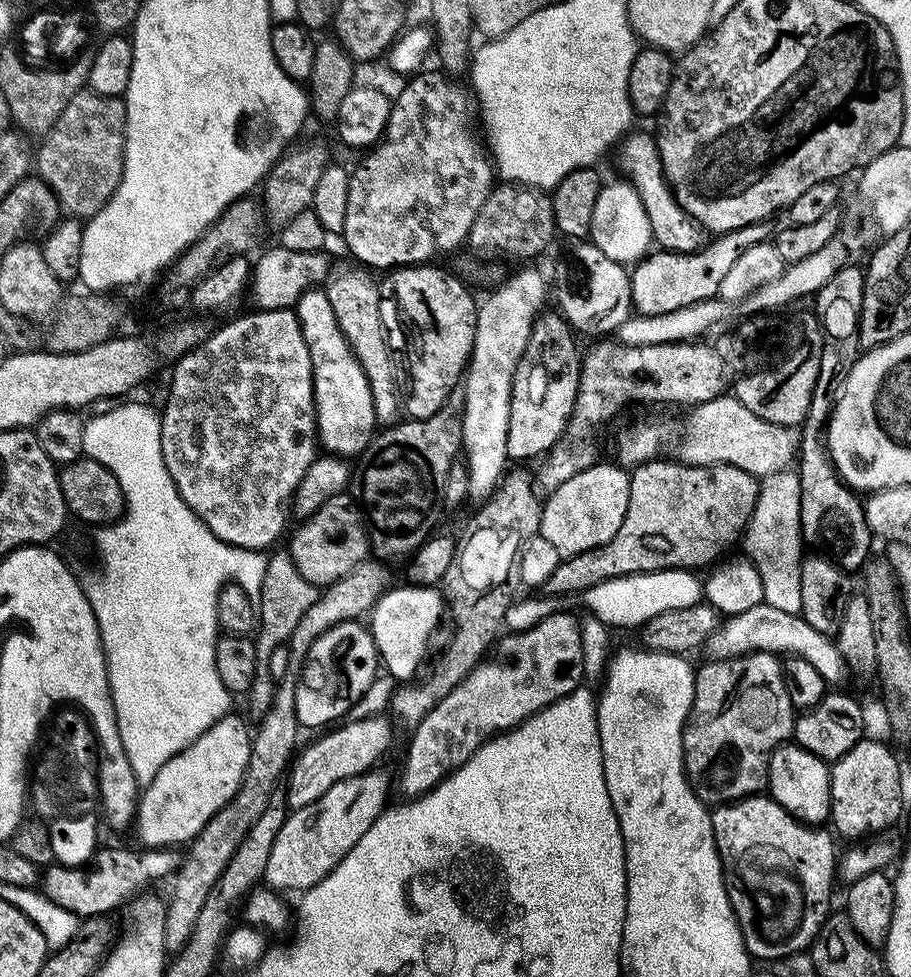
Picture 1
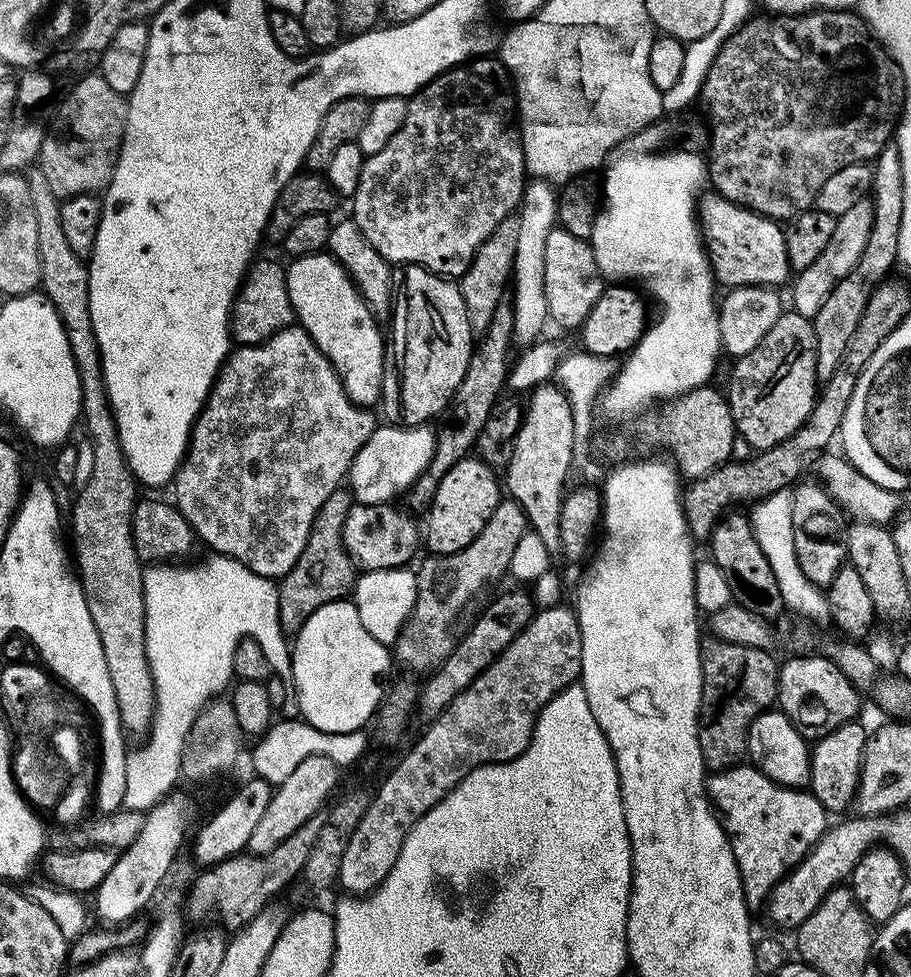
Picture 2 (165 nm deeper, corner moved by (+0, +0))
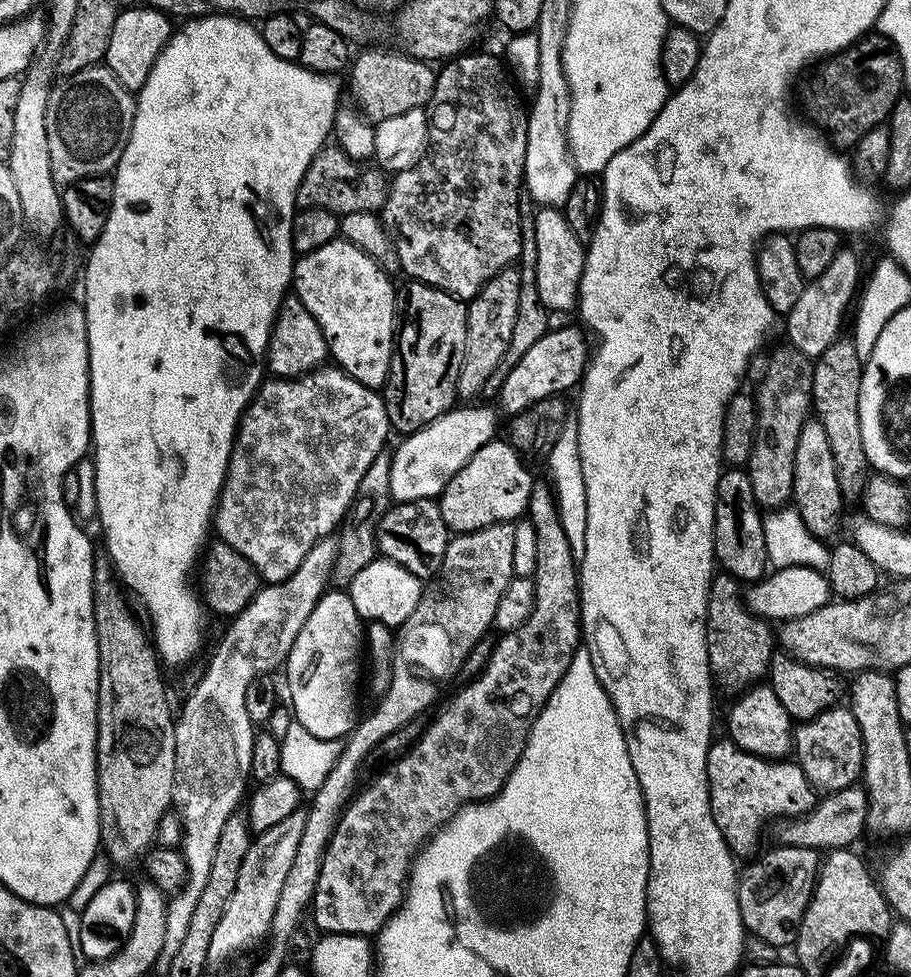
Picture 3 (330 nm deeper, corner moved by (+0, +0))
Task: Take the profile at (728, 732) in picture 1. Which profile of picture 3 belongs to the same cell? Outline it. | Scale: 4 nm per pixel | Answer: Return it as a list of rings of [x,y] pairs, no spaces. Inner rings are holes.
[[[727,574],[713,575],[708,605],[706,606],[706,642],[708,643],[708,664],[712,667],[712,679],[717,685],[729,688],[732,694],[747,690],[763,681],[772,665],[774,655],[774,628],[769,621],[754,615],[744,604],[741,581]]]

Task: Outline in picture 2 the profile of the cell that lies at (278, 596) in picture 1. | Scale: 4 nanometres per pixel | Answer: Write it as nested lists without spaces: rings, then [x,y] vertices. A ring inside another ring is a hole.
[[[344,486],[336,488],[334,494],[326,498],[322,510],[318,510],[318,518],[314,518],[310,538],[306,538],[306,546],[298,562],[294,562],[294,566],[279,581],[276,618],[285,634],[299,632],[314,610],[322,610],[322,606],[330,602],[345,599],[355,589],[358,569],[346,554],[342,542],[342,526],[353,503],[352,493]]]

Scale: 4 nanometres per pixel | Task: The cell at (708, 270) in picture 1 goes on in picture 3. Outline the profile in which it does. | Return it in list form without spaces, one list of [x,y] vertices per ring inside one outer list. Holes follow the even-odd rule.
[[[553,327],[538,342],[534,342],[526,354],[522,354],[500,387],[498,408],[501,413],[508,412],[509,417],[516,416],[522,410],[534,406],[534,402],[547,396],[567,393],[567,388],[575,389],[583,381],[584,370],[590,359],[590,340],[579,327],[576,328]]]

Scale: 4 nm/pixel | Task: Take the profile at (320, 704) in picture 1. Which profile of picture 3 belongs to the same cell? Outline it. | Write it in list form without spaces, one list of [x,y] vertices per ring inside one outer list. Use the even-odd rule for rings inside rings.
[[[328,590],[321,596],[319,602],[314,606],[314,610],[310,610],[310,618],[306,618],[306,626],[302,626],[302,630],[298,630],[298,638],[294,638],[294,646],[290,650],[286,661],[286,669],[288,668],[288,696],[290,699],[290,707],[295,723],[306,726],[306,730],[310,730],[310,734],[314,734],[314,738],[326,738],[327,740],[338,740],[347,737],[350,731],[356,726],[358,721],[358,713],[356,714],[356,691],[360,688],[360,660],[362,664],[362,649],[366,644],[366,628],[362,623],[358,610],[354,610],[354,602],[347,591],[344,590]]]

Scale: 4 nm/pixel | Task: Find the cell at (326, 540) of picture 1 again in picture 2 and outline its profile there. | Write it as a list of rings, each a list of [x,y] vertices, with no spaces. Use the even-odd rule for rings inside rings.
[[[353,503],[346,514],[346,522],[342,526],[342,542],[346,554],[357,569],[365,572],[386,570],[387,568],[403,568],[417,559],[416,551],[422,548],[422,528],[410,517],[391,503],[378,505],[362,505]]]

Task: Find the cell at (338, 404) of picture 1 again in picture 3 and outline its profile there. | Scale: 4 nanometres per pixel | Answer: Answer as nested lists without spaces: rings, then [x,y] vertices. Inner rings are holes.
[[[337,238],[326,242],[310,254],[299,257],[292,266],[294,294],[314,314],[314,322],[326,338],[328,355],[350,378],[362,382],[362,386],[383,389],[388,375],[394,371],[394,345],[398,335],[398,288],[392,285],[393,277],[382,271],[358,246]]]

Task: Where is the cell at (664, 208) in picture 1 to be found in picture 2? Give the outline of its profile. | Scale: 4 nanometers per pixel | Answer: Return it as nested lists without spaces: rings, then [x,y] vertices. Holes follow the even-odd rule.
[[[708,190],[698,200],[698,223],[704,247],[708,249],[708,261],[712,263],[712,274],[725,289],[762,287],[776,290],[779,284],[789,283],[786,238],[784,228],[777,221],[738,206],[715,190]]]

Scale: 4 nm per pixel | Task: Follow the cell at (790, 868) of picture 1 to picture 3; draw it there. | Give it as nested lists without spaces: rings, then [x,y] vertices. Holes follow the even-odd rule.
[[[716,738],[708,748],[708,793],[710,806],[714,814],[714,822],[718,822],[718,830],[722,830],[722,838],[728,844],[733,857],[752,858],[761,851],[760,835],[764,832],[764,824],[771,825],[781,818],[795,818],[804,815],[816,807],[818,799],[812,784],[802,774],[799,764],[791,759],[763,760],[760,756],[742,750],[730,739]]]

